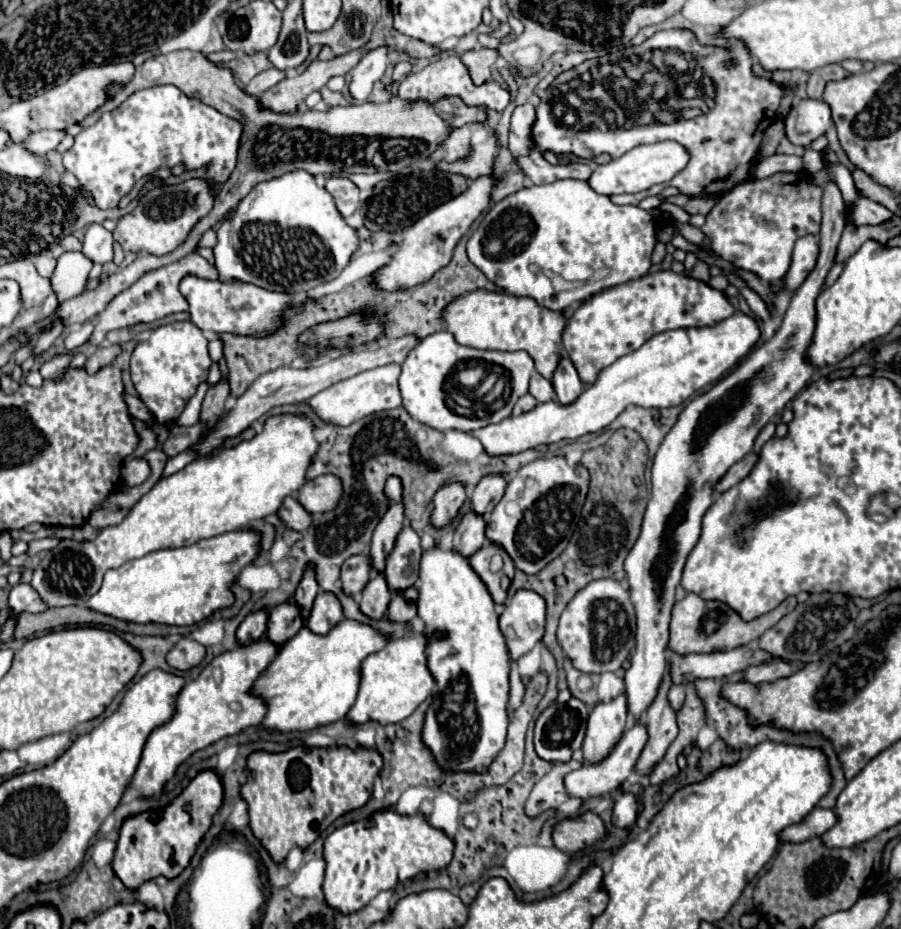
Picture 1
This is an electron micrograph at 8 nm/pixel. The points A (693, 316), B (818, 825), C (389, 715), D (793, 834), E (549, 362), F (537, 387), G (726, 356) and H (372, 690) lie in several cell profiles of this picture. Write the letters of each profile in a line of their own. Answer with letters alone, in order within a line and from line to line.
A
B D
C H
E
F
G

